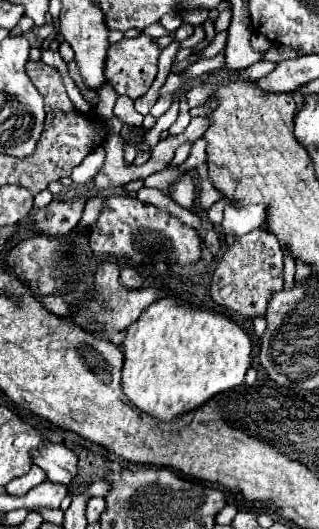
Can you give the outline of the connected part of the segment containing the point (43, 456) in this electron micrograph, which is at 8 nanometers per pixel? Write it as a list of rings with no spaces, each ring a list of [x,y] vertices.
[[[44,442],[42,448],[36,448],[30,452],[32,462],[36,466],[40,466],[48,480],[58,482],[58,484],[70,484],[76,476],[76,454],[72,450],[68,450],[62,444],[52,444],[52,442]]]

